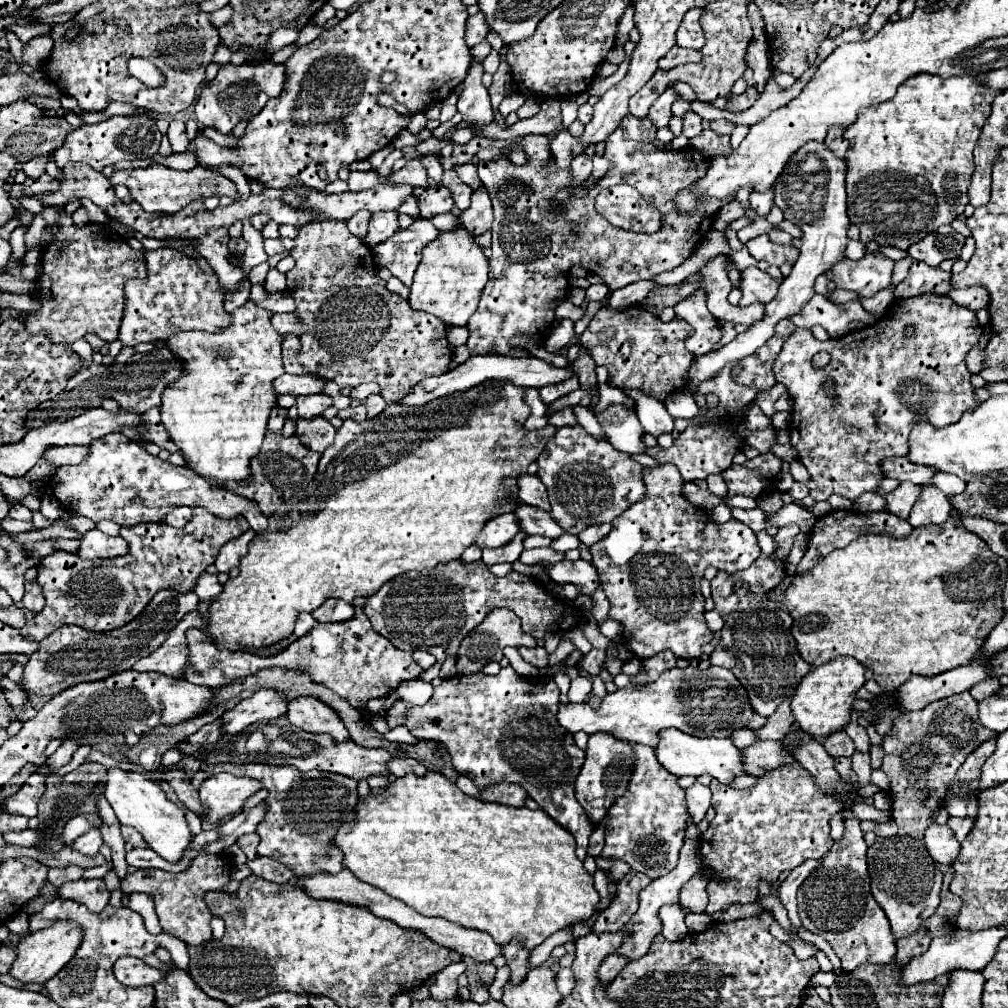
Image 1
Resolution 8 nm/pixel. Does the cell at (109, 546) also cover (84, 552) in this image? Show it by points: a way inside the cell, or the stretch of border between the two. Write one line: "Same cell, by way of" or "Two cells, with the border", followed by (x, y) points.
Same cell, by way of (90, 540)

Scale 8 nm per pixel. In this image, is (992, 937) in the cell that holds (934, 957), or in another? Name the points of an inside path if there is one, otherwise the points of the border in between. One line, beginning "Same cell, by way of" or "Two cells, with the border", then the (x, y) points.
Same cell, by way of (962, 948)

